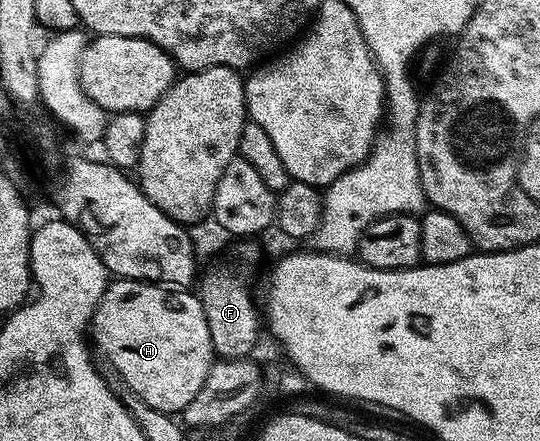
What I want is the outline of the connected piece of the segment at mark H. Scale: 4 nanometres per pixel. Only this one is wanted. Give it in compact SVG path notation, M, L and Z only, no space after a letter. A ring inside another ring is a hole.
M117 278L110 281L102 290L101 299L97 305L97 311L93 313L91 323L91 331L93 330L93 338L97 341L98 348L105 353L106 360L117 369L118 376L125 381L124 385L128 389L134 390L144 402L151 404L151 408L174 416L180 415L187 408L187 404L191 404L191 400L195 400L195 392L199 392L199 388L203 388L203 380L207 380L207 372L215 361L213 345L211 344L211 332L207 332L207 316L203 316L203 304L196 293L189 293L193 292L185 288L166 288L156 282L143 282L139 278Z

